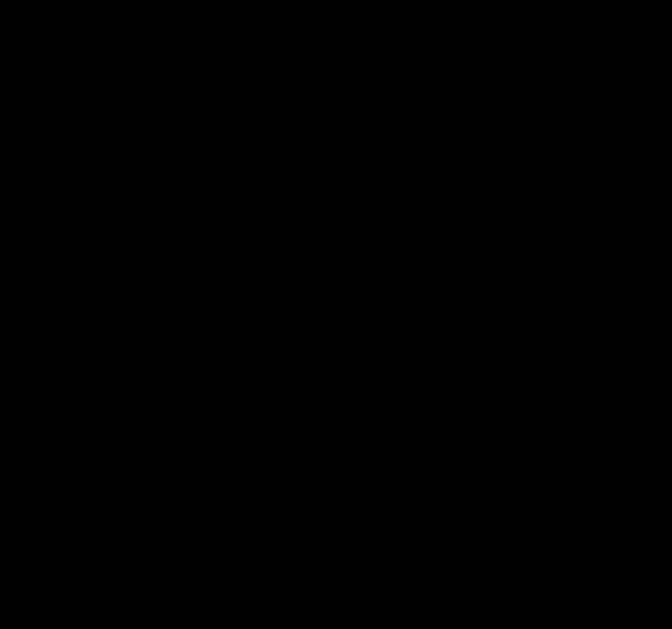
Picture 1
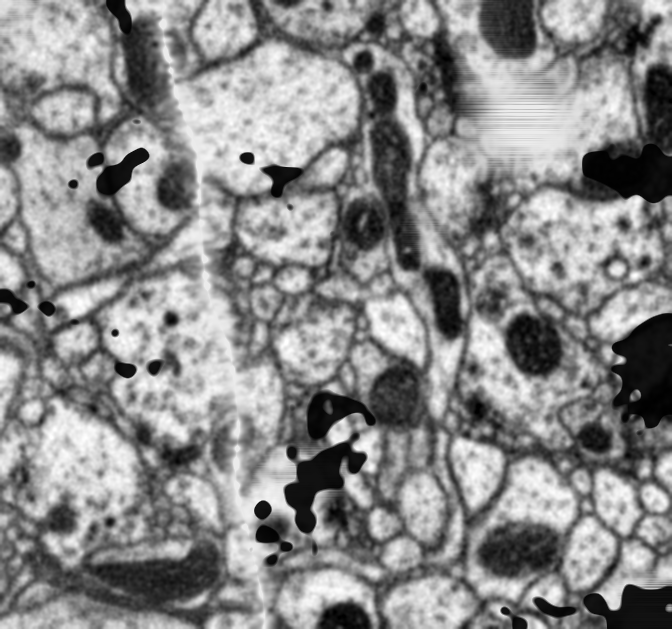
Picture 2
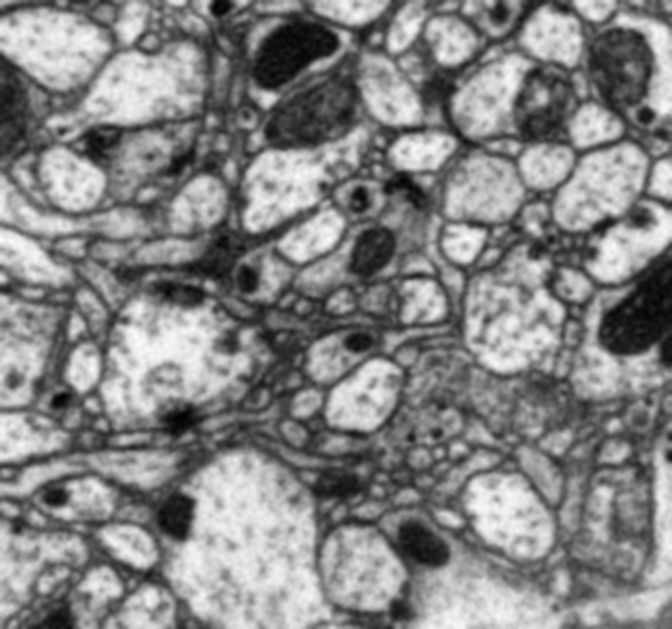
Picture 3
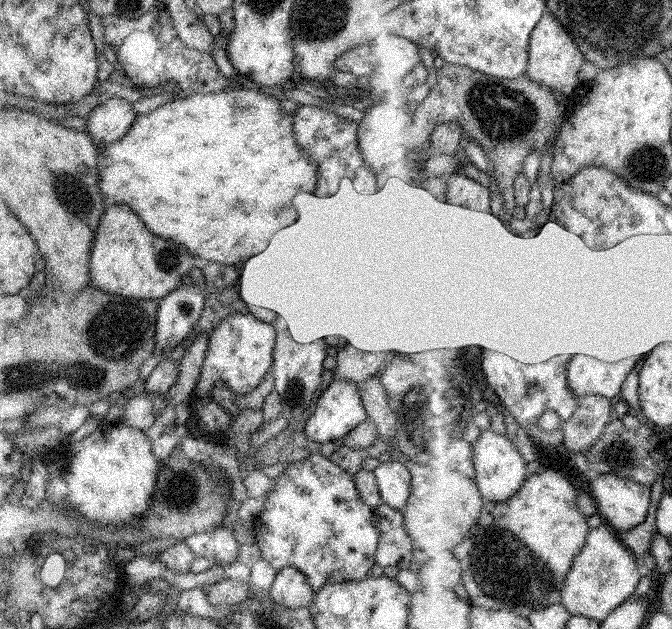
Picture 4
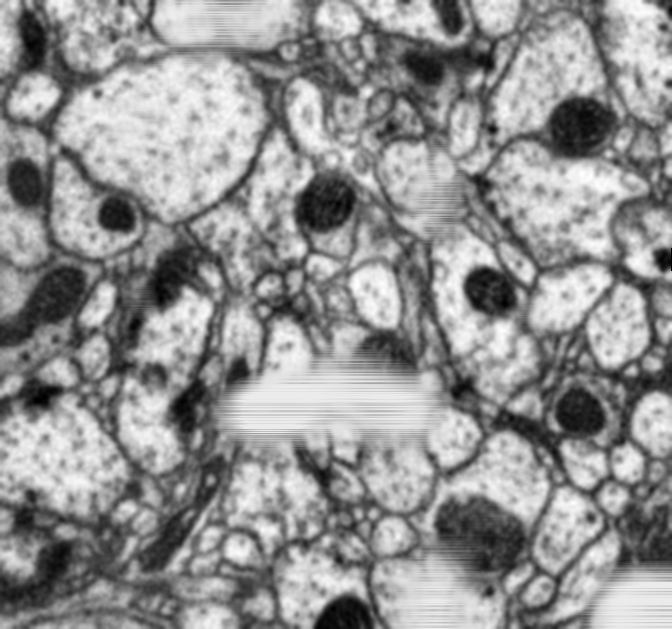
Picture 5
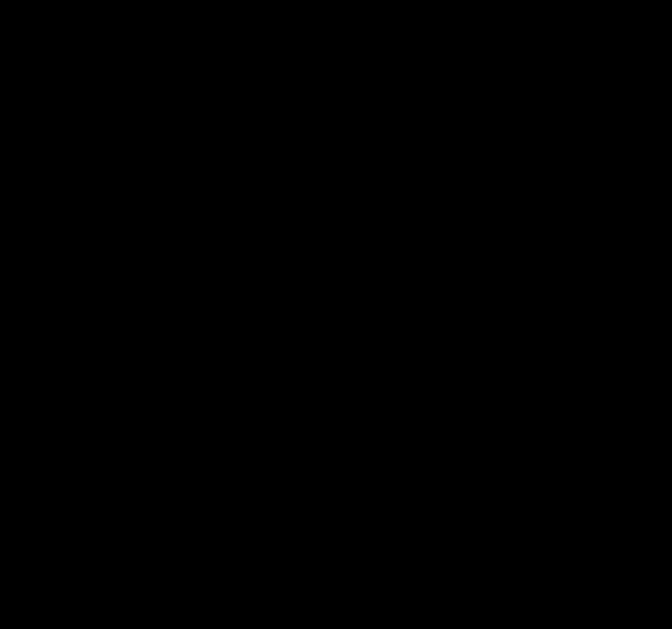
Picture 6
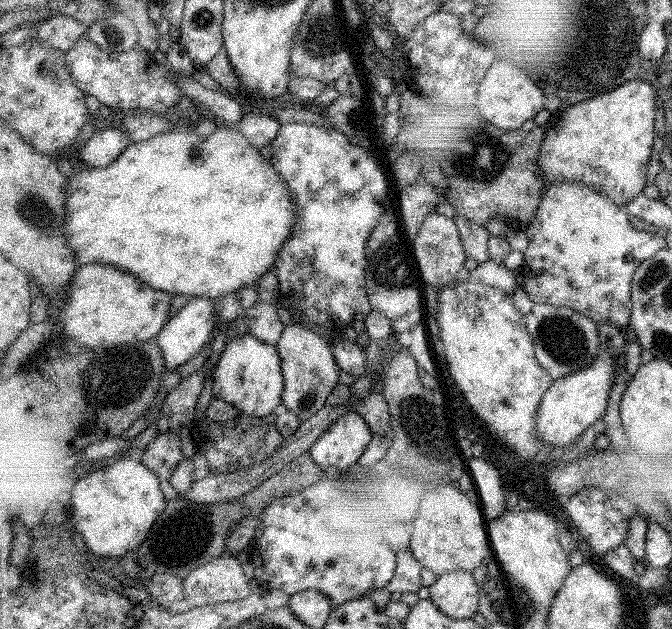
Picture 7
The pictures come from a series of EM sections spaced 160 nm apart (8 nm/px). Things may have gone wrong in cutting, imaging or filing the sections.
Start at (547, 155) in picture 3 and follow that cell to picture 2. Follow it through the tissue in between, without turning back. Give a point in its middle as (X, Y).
(401, 554)

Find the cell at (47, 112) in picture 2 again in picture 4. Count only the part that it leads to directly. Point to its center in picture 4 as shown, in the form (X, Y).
(109, 122)

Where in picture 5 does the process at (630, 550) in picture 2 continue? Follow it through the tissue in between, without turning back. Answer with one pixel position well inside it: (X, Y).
(599, 566)

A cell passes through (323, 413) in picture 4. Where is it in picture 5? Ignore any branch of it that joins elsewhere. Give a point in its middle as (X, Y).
(291, 357)

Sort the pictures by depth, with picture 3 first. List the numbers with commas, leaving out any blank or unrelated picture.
3, 7, 4, 5, 2

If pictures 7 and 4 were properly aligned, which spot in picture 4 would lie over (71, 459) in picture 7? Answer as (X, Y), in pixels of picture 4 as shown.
(71, 414)

